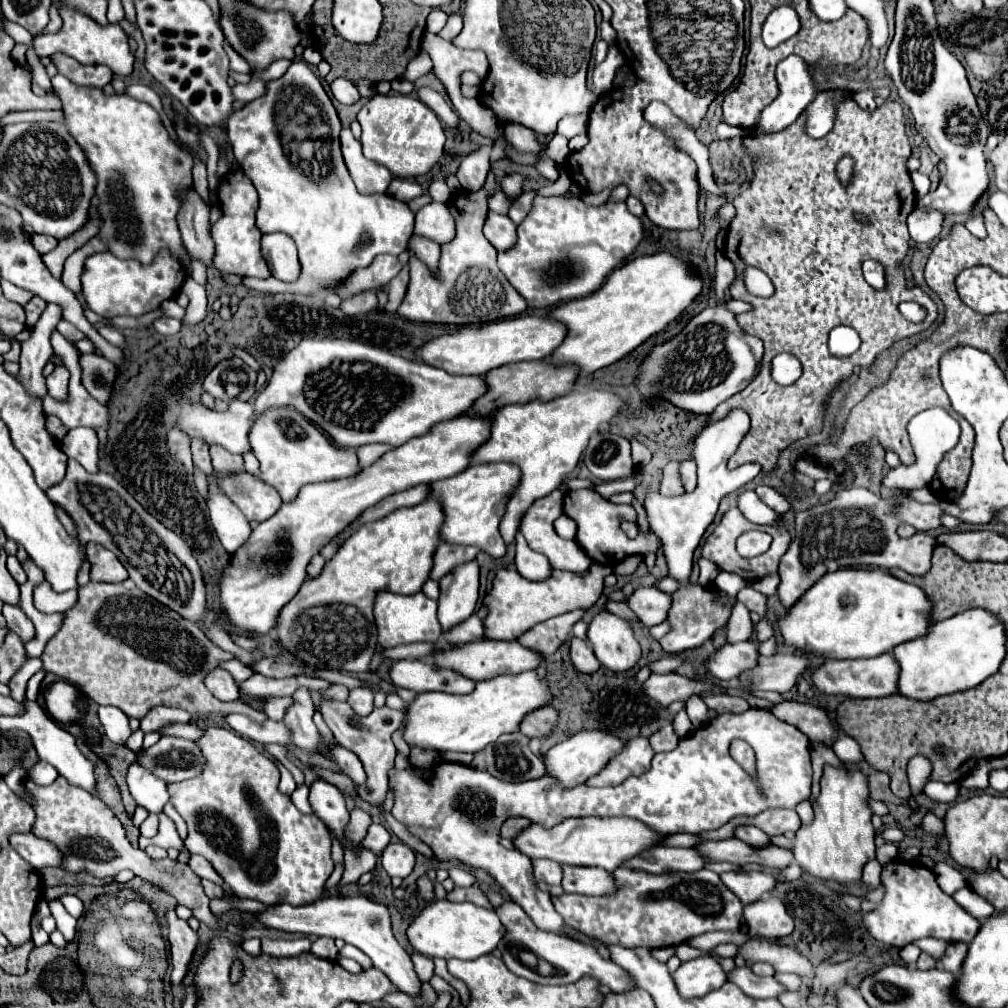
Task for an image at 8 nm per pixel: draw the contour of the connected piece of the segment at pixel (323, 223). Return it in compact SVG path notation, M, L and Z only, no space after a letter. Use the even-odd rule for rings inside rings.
M294 60L282 78L266 82L266 94L236 110L226 124L234 158L240 162L244 174L252 180L260 196L256 226L262 234L284 232L298 246L302 274L296 280L296 288L290 292L314 294L334 286L352 270L372 264L378 254L398 256L408 248L408 238L414 232L414 214L406 202L386 194L364 196L358 192L342 156L339 140L341 129L340 118L332 100L324 92L320 78L304 60ZM290 84L312 90L314 96L318 96L318 102L324 102L324 116L331 129L334 164L334 170L326 178L312 180L292 162L288 162L288 156L282 152L280 138L276 138L274 106L278 102L280 90Z

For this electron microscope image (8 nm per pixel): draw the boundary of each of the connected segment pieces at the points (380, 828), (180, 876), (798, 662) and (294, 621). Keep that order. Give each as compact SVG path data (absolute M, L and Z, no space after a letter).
M372 823L364 838L364 846L380 856L380 852L390 844L390 832L381 824Z
M60 776L56 778L52 786L38 788L32 782L26 782L26 788L34 796L32 808L36 812L36 824L32 832L40 838L48 838L50 842L56 842L60 850L68 850L66 870L88 872L96 878L108 878L108 876L118 874L120 870L132 870L134 876L174 896L178 904L188 906L194 912L194 918L198 918L200 922L206 922L212 930L218 928L216 916L212 916L210 912L210 898L204 894L200 878L190 870L190 866L180 860L150 858L144 850L132 848L132 844L126 838L124 826L102 800L92 798L86 790L68 786L68 782L64 782L64 778Z
M774 654L774 656L760 656L758 664L738 676L742 688L746 690L774 690L774 692L788 692L798 676L806 670L808 660L806 656L796 654Z
M424 500L412 508L400 508L380 522L364 524L352 534L340 550L326 562L322 572L314 578L306 578L300 592L280 610L274 632L278 648L300 660L308 670L346 670L346 672L368 672L370 660L378 646L378 630L374 622L374 600L376 594L386 590L394 594L416 594L428 580L432 568L432 554L440 542L438 532L442 526L442 510L434 500Z

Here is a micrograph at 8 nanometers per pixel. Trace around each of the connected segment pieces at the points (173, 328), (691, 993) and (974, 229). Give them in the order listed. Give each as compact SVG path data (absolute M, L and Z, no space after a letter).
M162 316L162 318L156 318L154 320L154 324L152 324L152 328L156 330L156 332L160 332L160 334L176 334L180 328L182 328L182 322L180 320L176 320L176 318L168 318L168 316Z
M710 956L682 962L680 968L672 972L672 978L682 998L702 998L726 982L724 970Z
M970 215L965 226L974 236L978 236L978 238L984 238L984 236L986 236L986 228L982 215Z

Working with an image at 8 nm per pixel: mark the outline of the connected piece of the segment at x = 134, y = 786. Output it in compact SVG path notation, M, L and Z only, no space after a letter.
M140 760L132 762L126 774L128 788L138 806L144 806L150 814L162 812L164 804L170 800L168 782L156 778L150 770L146 770Z

